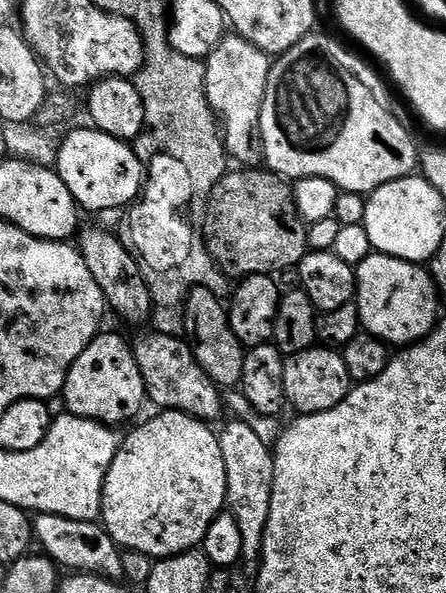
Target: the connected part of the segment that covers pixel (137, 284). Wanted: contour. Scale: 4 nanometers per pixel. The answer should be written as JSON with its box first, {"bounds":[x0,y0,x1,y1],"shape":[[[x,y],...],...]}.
{"bounds":[80,228,154,325],"shape":[[[90,228],[84,232],[81,233],[80,251],[88,270],[92,270],[92,278],[96,278],[96,286],[100,286],[100,290],[106,295],[107,305],[113,311],[115,308],[130,324],[149,325],[154,315],[153,298],[135,253],[102,228]]]}

